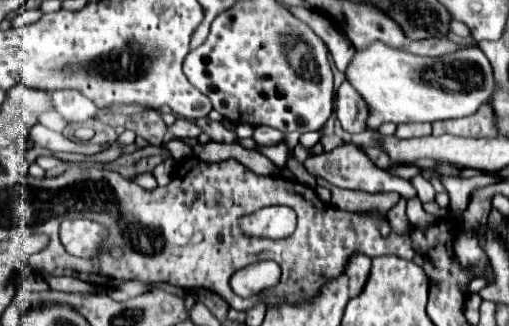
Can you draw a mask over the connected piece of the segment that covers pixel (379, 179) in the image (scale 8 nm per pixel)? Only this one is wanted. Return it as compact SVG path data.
M342 144L338 148L334 148L332 152L324 152L320 156L310 156L306 158L304 162L306 170L314 176L322 176L324 180L328 180L330 184L334 186L340 186L340 188L350 188L350 190L364 190L364 192L398 192L402 194L404 200L410 200L416 196L416 190L414 186L410 184L410 180L406 178L400 178L396 174L390 174L382 168L378 168L368 156L366 152L356 146L356 144Z

